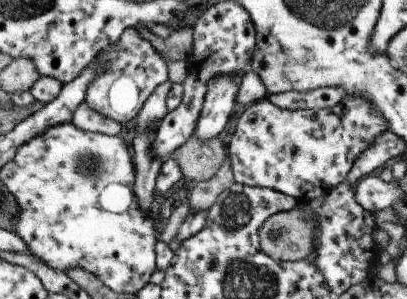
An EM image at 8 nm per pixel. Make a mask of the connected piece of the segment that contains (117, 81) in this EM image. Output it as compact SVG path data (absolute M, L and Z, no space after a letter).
M134 27L126 29L122 36L95 60L103 62L103 71L90 81L85 101L94 110L122 124L137 116L156 87L169 79L167 62L158 54L152 43L140 36Z

